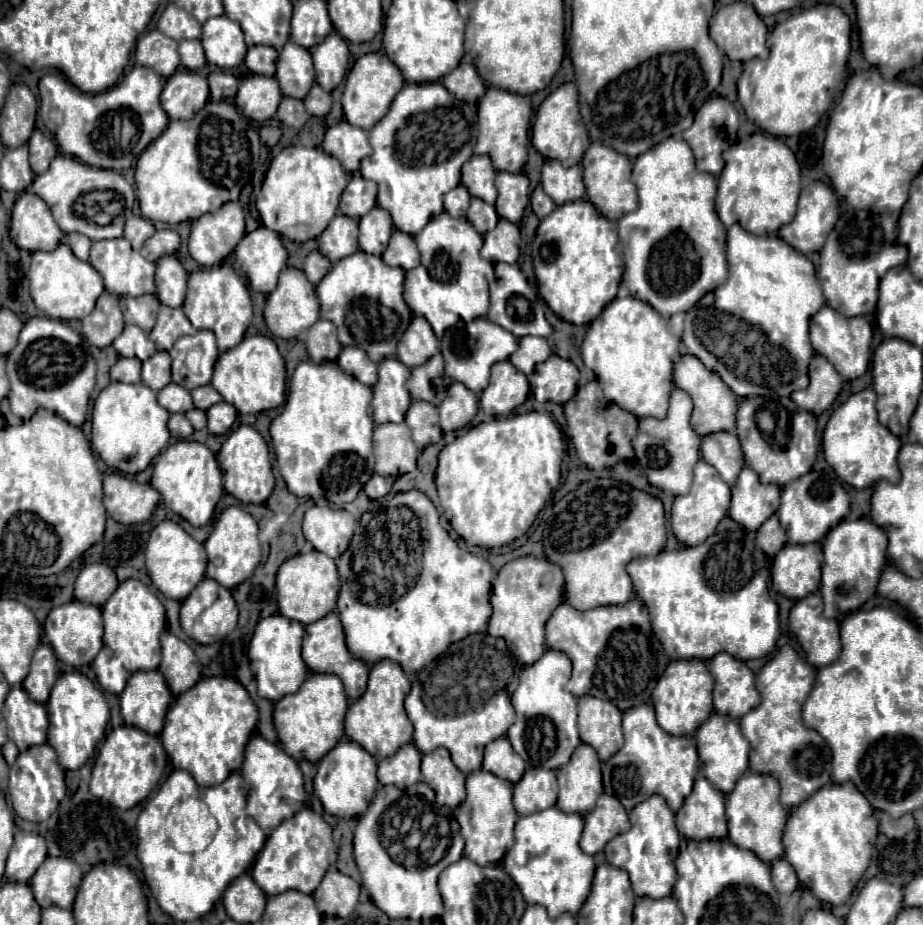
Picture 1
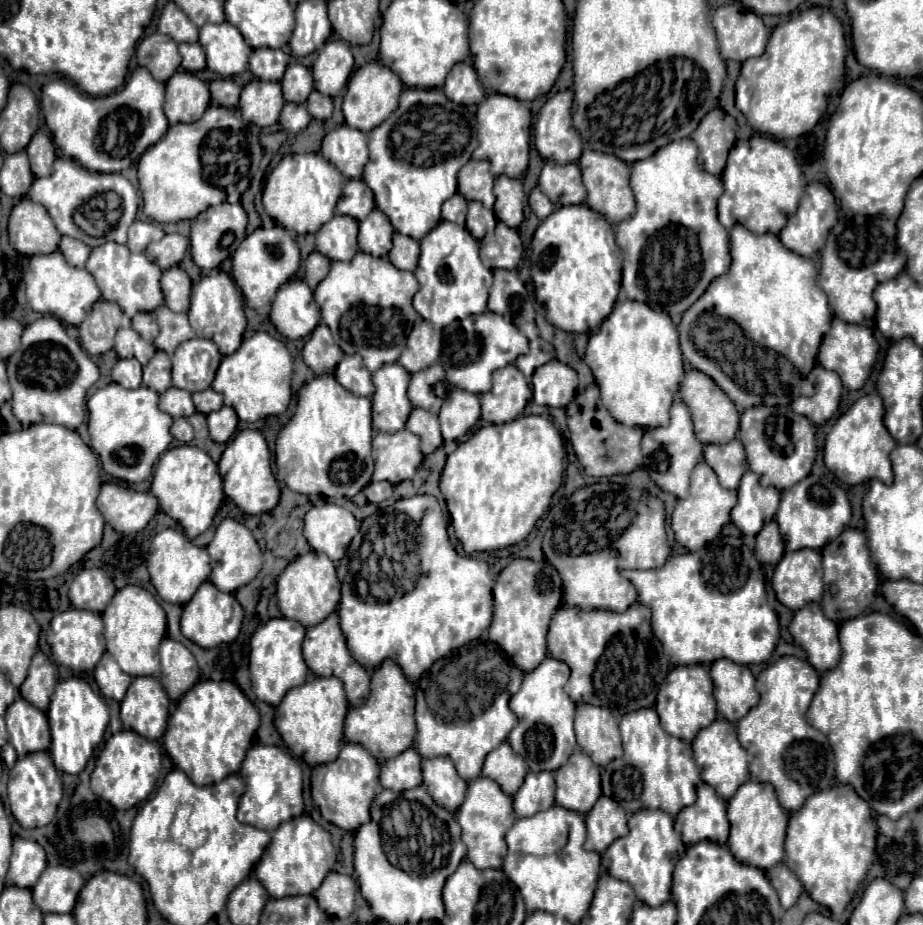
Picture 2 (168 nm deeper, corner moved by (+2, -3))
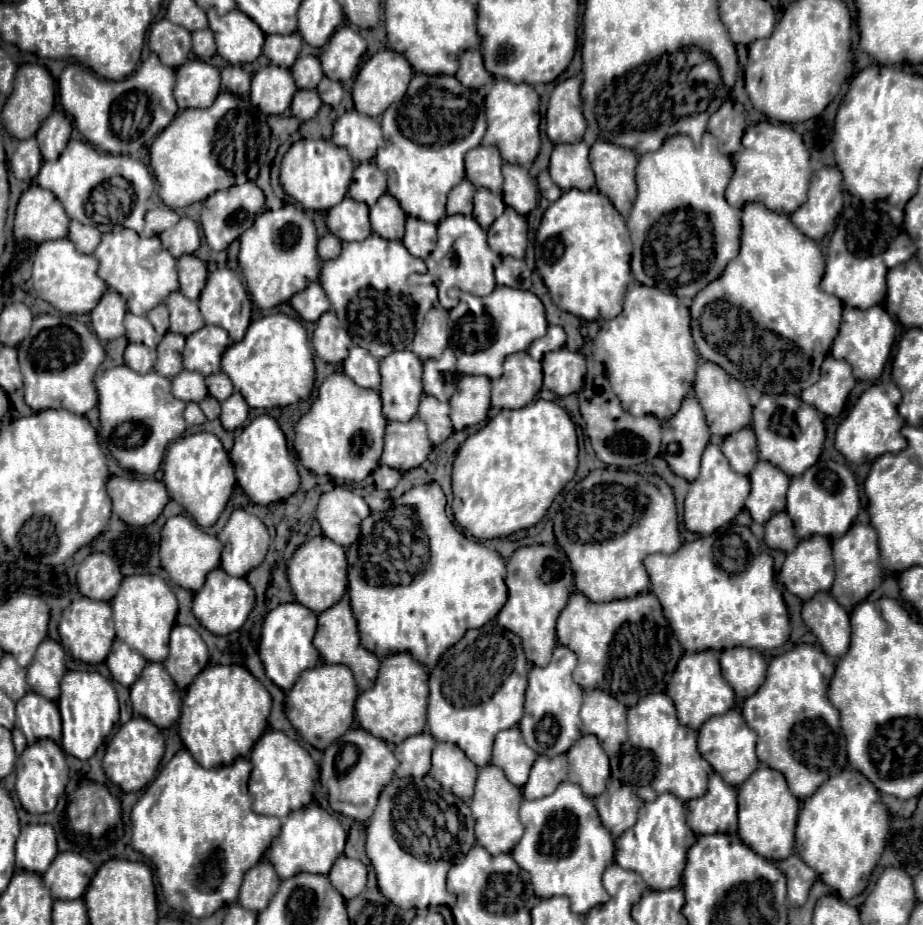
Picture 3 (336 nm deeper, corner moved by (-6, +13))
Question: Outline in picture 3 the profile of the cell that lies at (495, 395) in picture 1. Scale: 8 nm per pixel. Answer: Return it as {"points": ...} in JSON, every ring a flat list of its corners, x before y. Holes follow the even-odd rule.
{"points":[[528,352,506,358,504,374,492,382,494,408,522,408,534,400,542,388,542,366]]}

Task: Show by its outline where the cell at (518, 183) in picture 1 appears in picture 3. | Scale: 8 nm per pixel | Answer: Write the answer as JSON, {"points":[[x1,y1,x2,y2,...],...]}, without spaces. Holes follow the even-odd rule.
{"points":[[504,164,502,192,506,206,512,206,522,216,526,216,538,202,536,182,530,178,528,170,518,164]]}

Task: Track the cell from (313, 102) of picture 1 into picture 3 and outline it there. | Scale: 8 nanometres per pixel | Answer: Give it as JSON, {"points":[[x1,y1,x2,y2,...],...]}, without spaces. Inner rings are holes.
{"points":[[324,76,324,80,320,80,320,84,318,84,316,90,320,94,320,100,324,104,330,104,330,106,338,106,340,100,342,100,342,94,344,94,342,84,336,82,336,80,328,80,326,76]]}

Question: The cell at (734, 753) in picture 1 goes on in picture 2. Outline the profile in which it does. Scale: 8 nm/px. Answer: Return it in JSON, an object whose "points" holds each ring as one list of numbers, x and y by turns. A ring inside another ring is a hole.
{"points":[[718,718,708,728,700,730,696,740,692,742,692,750,694,750,694,760,702,770,702,780,710,784,720,798,730,800,736,788,740,788,740,784,748,780,748,752,738,742,736,726,730,724,728,720]]}

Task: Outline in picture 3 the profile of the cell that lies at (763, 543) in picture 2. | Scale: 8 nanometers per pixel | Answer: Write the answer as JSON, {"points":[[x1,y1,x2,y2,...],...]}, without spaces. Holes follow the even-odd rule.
{"points":[[778,512,776,516,772,516,766,522,764,542,770,548,782,550,782,552,792,552,792,548,796,548,796,544,800,542,800,538,796,536,794,524,792,524,792,520,788,520,786,512]]}

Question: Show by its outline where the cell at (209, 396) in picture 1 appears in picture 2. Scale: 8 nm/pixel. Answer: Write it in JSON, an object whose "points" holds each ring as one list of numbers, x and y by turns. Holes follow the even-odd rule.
{"points":[[208,388,204,392,194,392,192,400,196,404,196,410,202,414,210,414,210,412,222,408,222,396,218,392,214,392,212,388]]}

